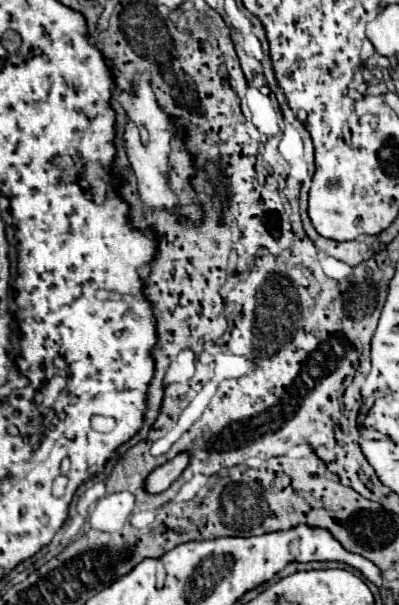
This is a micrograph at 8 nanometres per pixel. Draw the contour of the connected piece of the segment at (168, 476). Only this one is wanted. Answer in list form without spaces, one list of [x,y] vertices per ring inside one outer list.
[[[176,455],[176,457],[170,459],[168,463],[156,467],[156,469],[146,477],[144,489],[146,489],[148,493],[152,493],[152,495],[166,491],[166,489],[172,485],[172,481],[176,481],[176,479],[180,477],[180,473],[182,473],[182,469],[184,469],[186,465],[188,465],[188,457]]]

